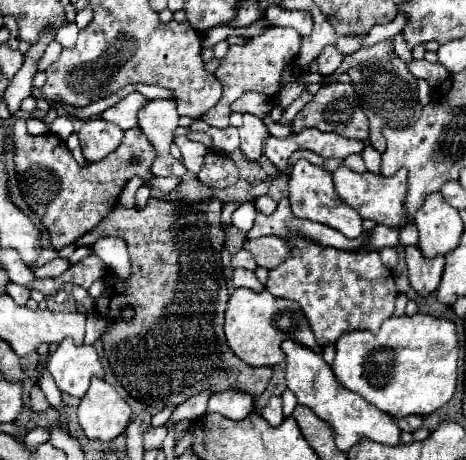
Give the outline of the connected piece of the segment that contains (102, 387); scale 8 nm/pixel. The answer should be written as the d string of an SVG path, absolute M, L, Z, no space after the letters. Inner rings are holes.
M95 377L79 403L77 417L89 439L113 441L127 429L131 407L105 379Z

